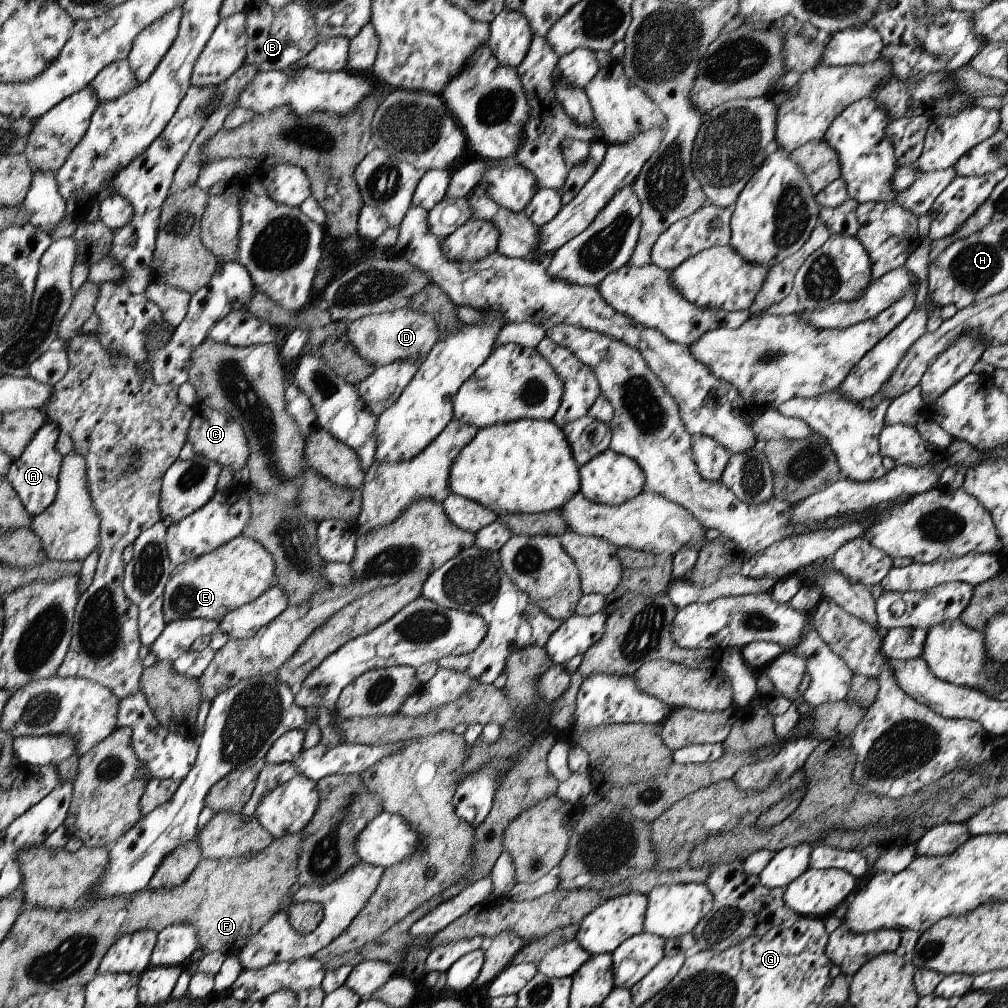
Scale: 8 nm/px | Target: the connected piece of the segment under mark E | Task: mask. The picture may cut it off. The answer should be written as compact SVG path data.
M237 536L214 552L180 565L170 573L164 591L165 620L203 618L220 623L233 610L266 594L276 582L277 564L273 555L260 542Z

